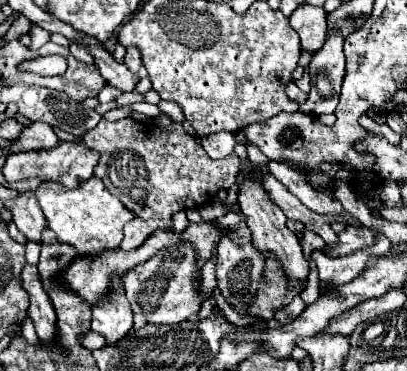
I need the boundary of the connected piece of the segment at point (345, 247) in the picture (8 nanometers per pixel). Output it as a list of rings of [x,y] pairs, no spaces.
[[[346,226],[346,230],[342,230],[338,234],[338,242],[336,244],[330,244],[326,246],[324,254],[332,256],[332,258],[338,258],[338,256],[348,256],[364,246],[372,246],[376,242],[376,232],[372,228],[354,228],[354,226]]]

